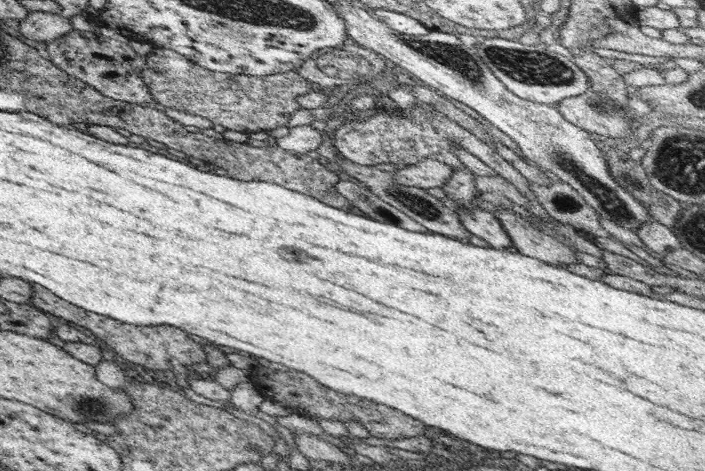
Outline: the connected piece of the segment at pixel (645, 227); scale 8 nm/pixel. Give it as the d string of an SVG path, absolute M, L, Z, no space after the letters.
M652 217L650 222L642 224L638 230L638 238L643 242L645 248L649 248L656 254L668 254L672 248L682 248L682 243L678 240L678 237L674 235L671 227L667 227L664 224L656 221Z

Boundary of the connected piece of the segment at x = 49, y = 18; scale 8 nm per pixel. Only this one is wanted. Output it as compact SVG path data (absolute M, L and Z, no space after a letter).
M32 11L18 24L19 31L34 42L50 42L68 34L72 22L59 13Z

